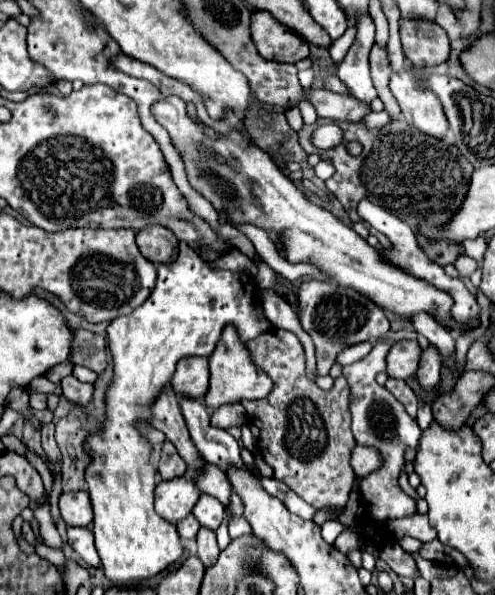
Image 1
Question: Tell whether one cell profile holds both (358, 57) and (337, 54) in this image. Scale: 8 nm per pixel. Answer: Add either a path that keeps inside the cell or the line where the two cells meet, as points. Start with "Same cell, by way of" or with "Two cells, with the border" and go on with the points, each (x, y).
Two cells, with the border (337, 65), (346, 57), (348, 49), (356, 41), (358, 32), (356, 23)

